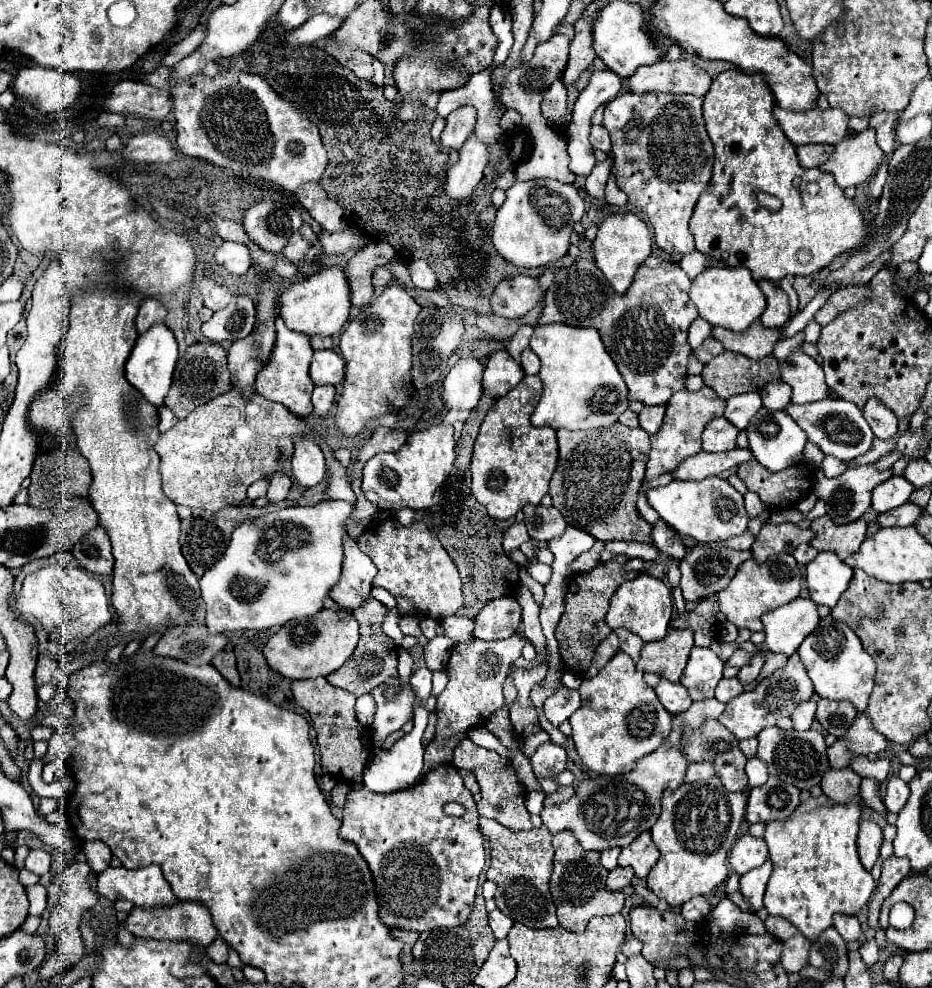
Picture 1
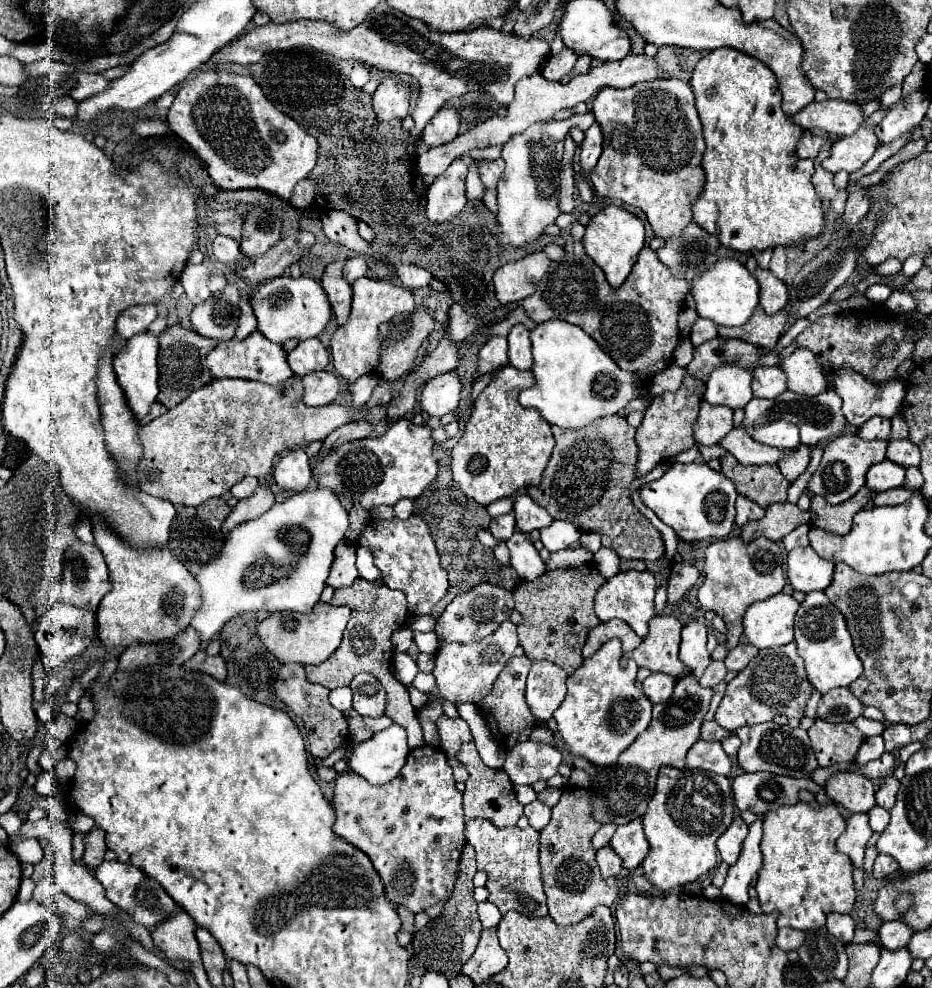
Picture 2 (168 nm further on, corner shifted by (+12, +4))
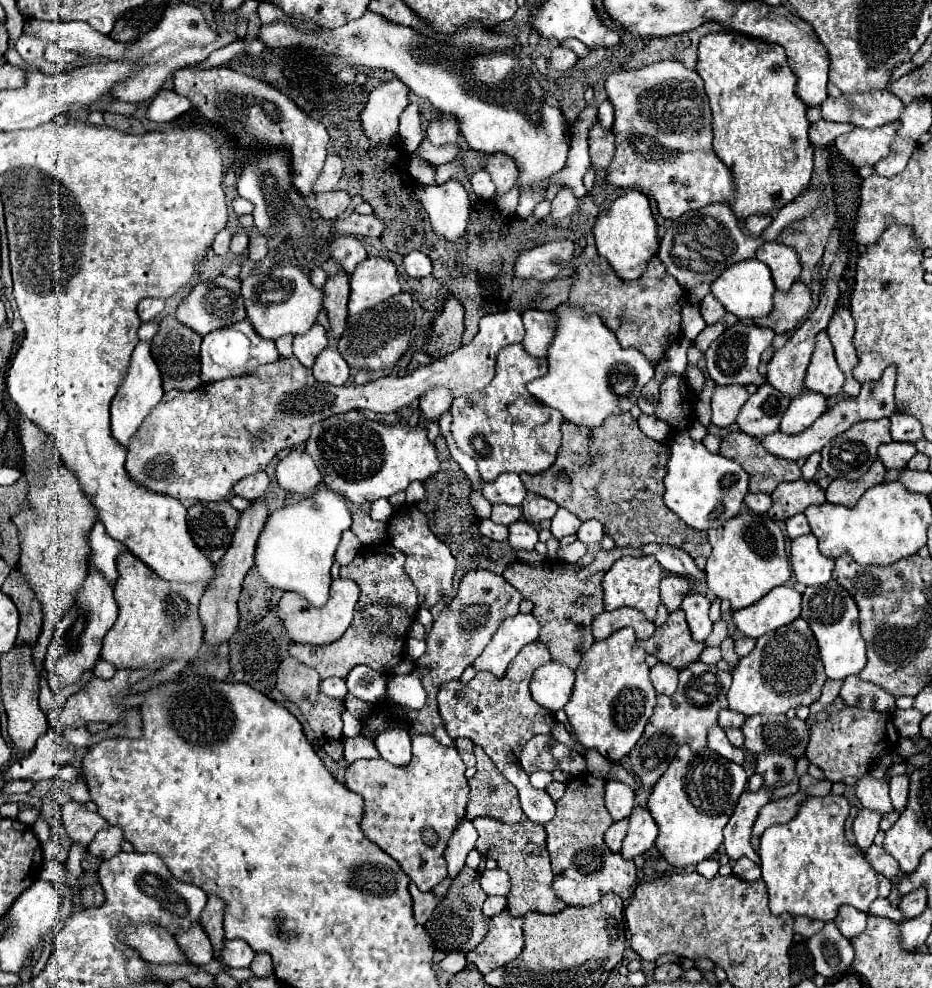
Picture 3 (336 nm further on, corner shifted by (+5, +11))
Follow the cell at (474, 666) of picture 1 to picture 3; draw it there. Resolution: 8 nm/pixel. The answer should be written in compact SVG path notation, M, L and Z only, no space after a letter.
M517 614L507 618L499 630L493 634L491 642L483 650L483 654L471 664L477 672L489 670L497 676L505 674L509 662L517 652L525 646L535 642L539 636L539 624L533 614Z

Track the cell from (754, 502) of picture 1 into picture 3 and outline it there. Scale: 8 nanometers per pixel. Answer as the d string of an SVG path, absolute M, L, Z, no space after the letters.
M747 494L745 496L745 506L755 512L755 514L765 514L771 506L771 496L769 494Z

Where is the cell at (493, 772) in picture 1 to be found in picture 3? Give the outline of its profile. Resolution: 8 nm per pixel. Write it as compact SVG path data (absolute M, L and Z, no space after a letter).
M475 746L473 754L477 758L477 774L469 780L471 790L467 802L467 820L491 816L505 824L521 822L523 810L515 786L503 778L495 762L481 746Z

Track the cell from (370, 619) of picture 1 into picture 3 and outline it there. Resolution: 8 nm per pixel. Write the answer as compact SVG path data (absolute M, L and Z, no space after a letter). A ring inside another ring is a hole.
M367 546L361 548L355 560L349 566L341 566L341 578L357 582L361 588L359 602L355 606L355 618L353 624L347 628L347 632L331 644L325 646L309 646L309 644L291 644L289 654L303 662L309 668L315 668L321 678L337 676L347 678L349 670L353 666L365 664L375 668L381 674L391 674L395 666L403 660L403 648L407 638L407 628L417 618L417 590L413 588L409 576L403 570L405 556L403 552L395 550L393 546ZM387 548L393 550L393 554L387 554Z

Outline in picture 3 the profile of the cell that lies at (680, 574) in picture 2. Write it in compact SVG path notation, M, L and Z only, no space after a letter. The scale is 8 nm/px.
M671 574L661 580L661 602L667 606L669 612L675 612L681 606L683 598L689 594L689 590L691 590L689 578Z

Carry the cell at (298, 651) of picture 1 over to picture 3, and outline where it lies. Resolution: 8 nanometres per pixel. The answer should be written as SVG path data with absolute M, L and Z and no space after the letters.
M339 578L339 580L333 580L329 602L323 608L313 608L313 606L309 606L309 602L305 602L297 594L285 592L283 598L279 600L277 614L279 614L283 626L285 626L289 638L293 642L305 642L305 644L311 644L311 646L325 646L329 642L339 640L345 634L345 630L349 628L349 624L353 620L357 600L359 600L357 584L351 582L351 580Z

